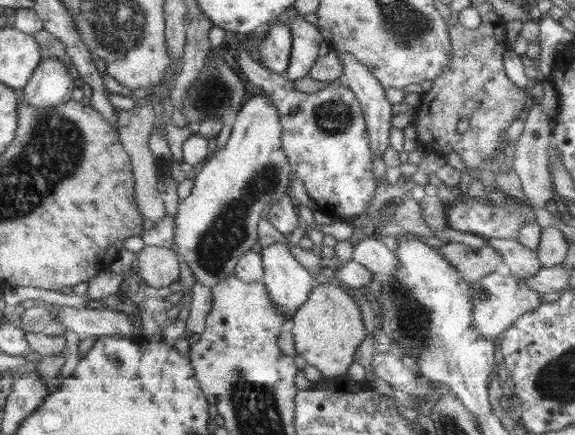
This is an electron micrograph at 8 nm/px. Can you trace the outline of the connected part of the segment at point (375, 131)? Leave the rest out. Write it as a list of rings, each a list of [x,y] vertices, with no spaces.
[[[351,53],[338,55],[345,66],[343,85],[356,93],[365,112],[372,151],[374,154],[382,154],[389,145],[387,136],[391,128],[389,121],[392,117],[389,100],[384,96],[384,88],[369,68],[359,63],[355,55]]]

